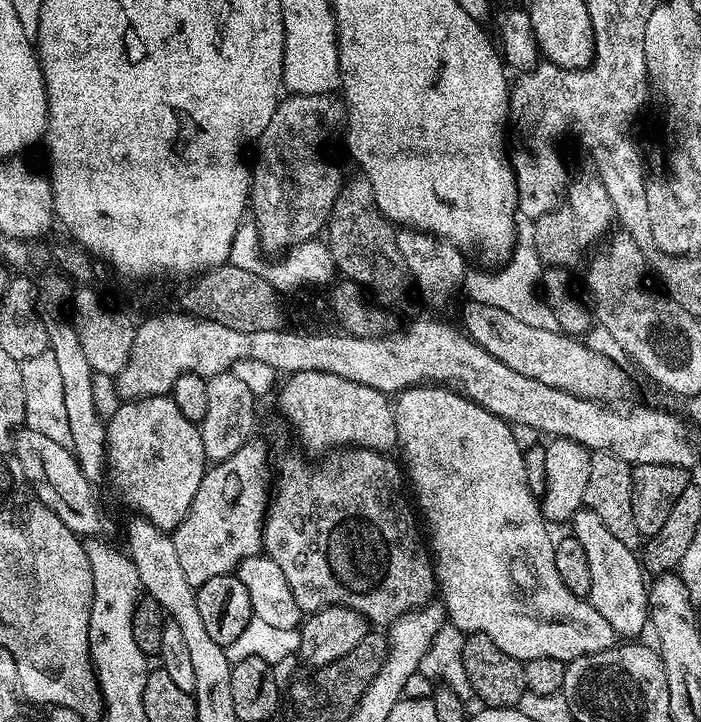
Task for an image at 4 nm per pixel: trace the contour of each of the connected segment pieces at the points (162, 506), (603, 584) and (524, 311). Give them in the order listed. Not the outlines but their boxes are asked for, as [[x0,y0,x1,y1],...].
[[106,395,206,533],[570,506,650,638],[466,246,557,331]]

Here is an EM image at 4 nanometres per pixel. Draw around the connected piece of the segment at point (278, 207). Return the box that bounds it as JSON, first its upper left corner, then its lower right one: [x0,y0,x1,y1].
[250,94,345,250]

